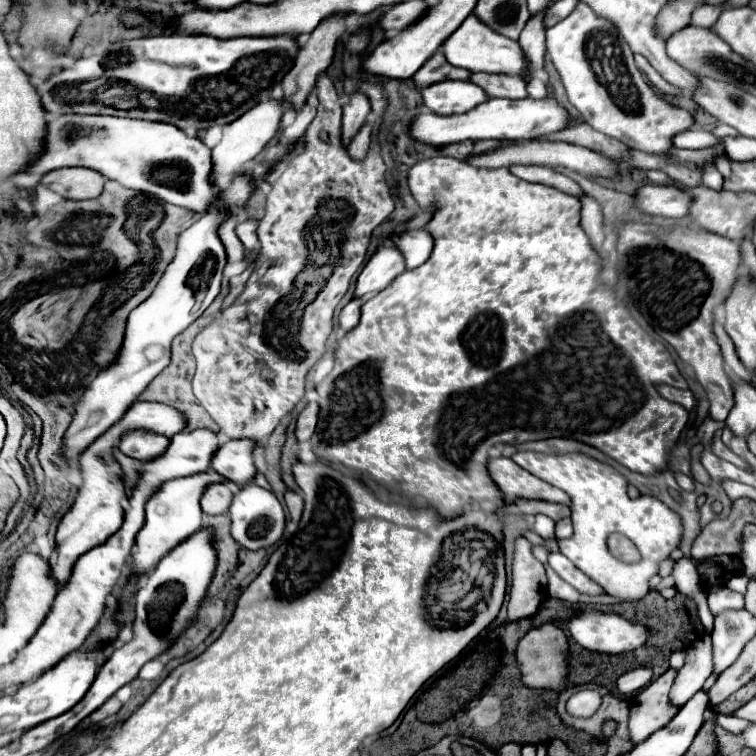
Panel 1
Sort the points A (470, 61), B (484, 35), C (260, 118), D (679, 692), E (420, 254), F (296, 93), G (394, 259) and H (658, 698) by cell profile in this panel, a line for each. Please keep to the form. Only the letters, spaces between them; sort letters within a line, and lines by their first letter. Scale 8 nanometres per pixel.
A B
C
D
E
F
G
H

